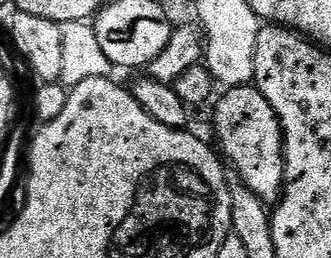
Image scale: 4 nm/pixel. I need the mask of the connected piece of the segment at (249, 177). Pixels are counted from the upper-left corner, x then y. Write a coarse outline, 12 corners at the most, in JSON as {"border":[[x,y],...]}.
{"border":[[259,89],[215,102],[215,144],[258,199],[284,192],[284,132]]}

